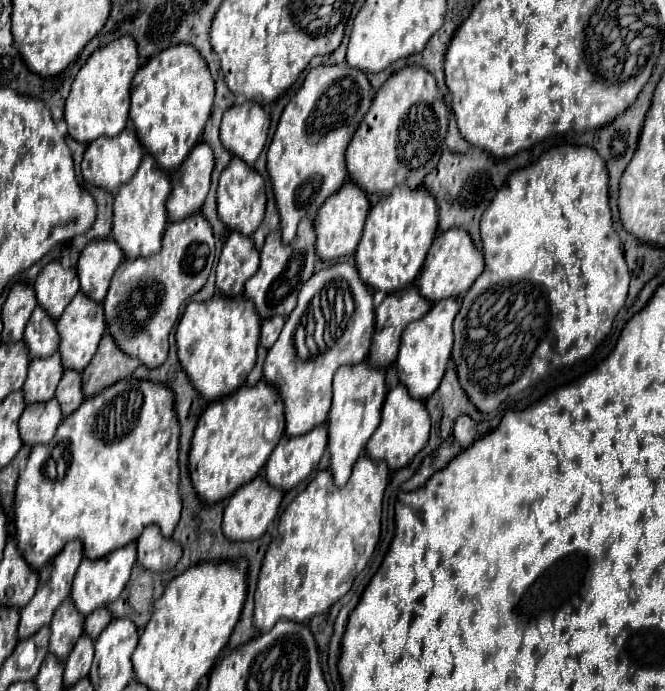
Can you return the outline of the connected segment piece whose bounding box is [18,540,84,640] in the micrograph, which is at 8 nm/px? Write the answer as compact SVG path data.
M74 540L74 542L68 542L66 548L64 548L52 562L48 562L48 564L40 570L40 582L38 582L36 594L34 594L34 598L22 608L22 612L20 612L18 636L20 636L22 640L28 638L28 636L32 636L34 632L38 632L38 628L50 624L50 620L52 620L52 616L54 616L54 610L70 596L72 580L74 580L76 568L78 568L78 564L80 564L82 558L84 558L82 544L80 544L78 540Z

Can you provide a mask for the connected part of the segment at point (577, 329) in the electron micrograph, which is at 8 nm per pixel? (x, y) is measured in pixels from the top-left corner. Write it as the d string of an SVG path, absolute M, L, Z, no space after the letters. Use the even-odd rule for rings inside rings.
M588 146L552 148L526 167L514 170L508 176L506 184L494 196L494 200L490 202L486 212L482 214L480 236L482 236L482 254L484 254L486 266L484 266L484 272L478 276L478 280L472 284L472 288L462 298L460 312L454 320L452 360L456 364L458 380L466 392L468 400L478 408L478 412L486 414L486 412L496 410L508 396L514 396L514 394L526 390L536 380L544 378L550 370L562 368L562 366L572 366L574 362L590 356L594 352L594 348L612 330L612 322L614 322L618 310L626 302L628 286L630 286L630 272L628 272L628 266L624 260L624 250L622 250L620 238L612 226L612 214L610 214L610 206L608 206L608 172L606 172L606 166L604 166L604 160L598 156L598 152L588 148ZM510 366L514 368L514 378L512 378L512 382L502 382L504 372Z

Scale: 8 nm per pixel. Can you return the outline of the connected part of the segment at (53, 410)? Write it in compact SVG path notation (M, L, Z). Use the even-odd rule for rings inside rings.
M56 400L44 404L28 404L20 416L20 436L28 446L48 444L62 420L62 412Z

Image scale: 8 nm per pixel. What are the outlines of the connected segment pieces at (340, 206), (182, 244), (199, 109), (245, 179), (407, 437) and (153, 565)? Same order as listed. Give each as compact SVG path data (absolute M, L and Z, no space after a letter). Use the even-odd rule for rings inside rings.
M346 182L334 196L330 196L326 200L326 204L322 204L322 208L318 210L316 220L314 220L318 258L328 262L328 260L334 260L340 256L354 254L354 250L360 242L360 236L362 236L362 228L364 228L368 210L370 210L368 196L354 182Z
M200 212L188 216L186 220L172 222L166 228L164 238L162 238L162 248L154 258L124 260L112 278L110 290L104 300L106 326L114 342L118 344L118 348L122 348L122 352L130 354L132 358L138 358L146 368L150 370L158 368L168 356L168 334L180 316L182 304L206 284L212 264L214 264L214 234L212 234L210 222Z
M188 44L166 48L139 68L132 80L130 118L142 146L164 172L176 170L202 138L214 100L214 80L200 52Z
M232 158L230 164L226 166L226 172L222 172L220 176L216 196L218 196L218 218L226 228L248 236L254 234L254 230L260 226L264 218L264 208L266 208L266 190L262 176L242 160Z
M396 386L386 394L380 424L366 442L366 452L374 460L384 460L390 470L400 470L412 462L412 458L426 446L430 438L430 416L422 400L410 396L406 386Z
M148 526L136 542L138 564L150 572L166 572L176 566L182 550L160 534L158 526Z

